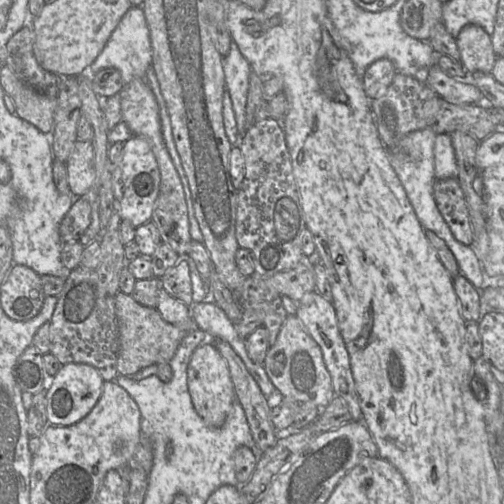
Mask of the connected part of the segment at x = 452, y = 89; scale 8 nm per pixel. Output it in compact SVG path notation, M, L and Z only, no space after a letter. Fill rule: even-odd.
M437 63L429 70L426 84L450 103L483 105L484 96L475 84L460 82L447 75Z

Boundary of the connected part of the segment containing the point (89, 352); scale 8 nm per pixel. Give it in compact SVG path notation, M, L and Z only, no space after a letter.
M78 266L71 270L50 319L50 354L62 365L84 363L96 368L104 381L117 378L120 335L115 315L115 297L110 296L94 269Z

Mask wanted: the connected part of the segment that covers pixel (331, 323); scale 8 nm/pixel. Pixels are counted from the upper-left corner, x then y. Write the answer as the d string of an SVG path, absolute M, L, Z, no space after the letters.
M317 291L306 293L299 301L295 315L322 350L324 363L332 378L335 396L339 396L347 402L352 417L351 421L361 421L363 413L352 373L350 356L341 335L332 302L327 301Z

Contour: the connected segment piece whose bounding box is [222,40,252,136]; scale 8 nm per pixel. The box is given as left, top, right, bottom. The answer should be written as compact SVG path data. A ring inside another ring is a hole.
M232 40L229 53L222 59L226 89L229 92L235 113L239 135L243 136L249 125L246 123L246 104L251 67Z

